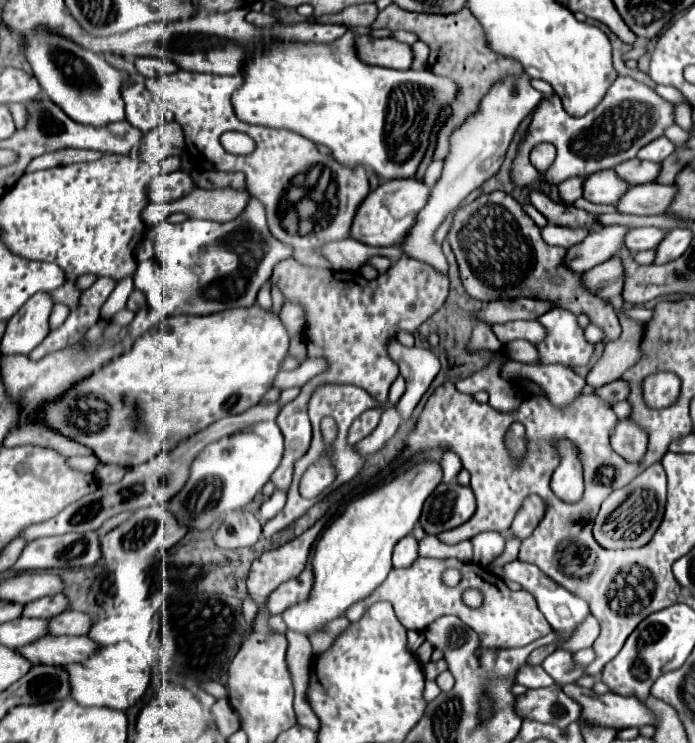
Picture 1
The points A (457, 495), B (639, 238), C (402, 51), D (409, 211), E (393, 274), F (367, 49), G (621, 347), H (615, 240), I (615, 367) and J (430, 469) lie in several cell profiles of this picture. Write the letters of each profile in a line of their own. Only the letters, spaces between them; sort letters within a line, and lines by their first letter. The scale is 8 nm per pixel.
A
B
C F
D
E
G I
H
J

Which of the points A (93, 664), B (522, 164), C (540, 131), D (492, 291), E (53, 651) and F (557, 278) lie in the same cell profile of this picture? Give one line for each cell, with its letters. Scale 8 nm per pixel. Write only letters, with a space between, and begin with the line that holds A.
A
B C
D F
E

